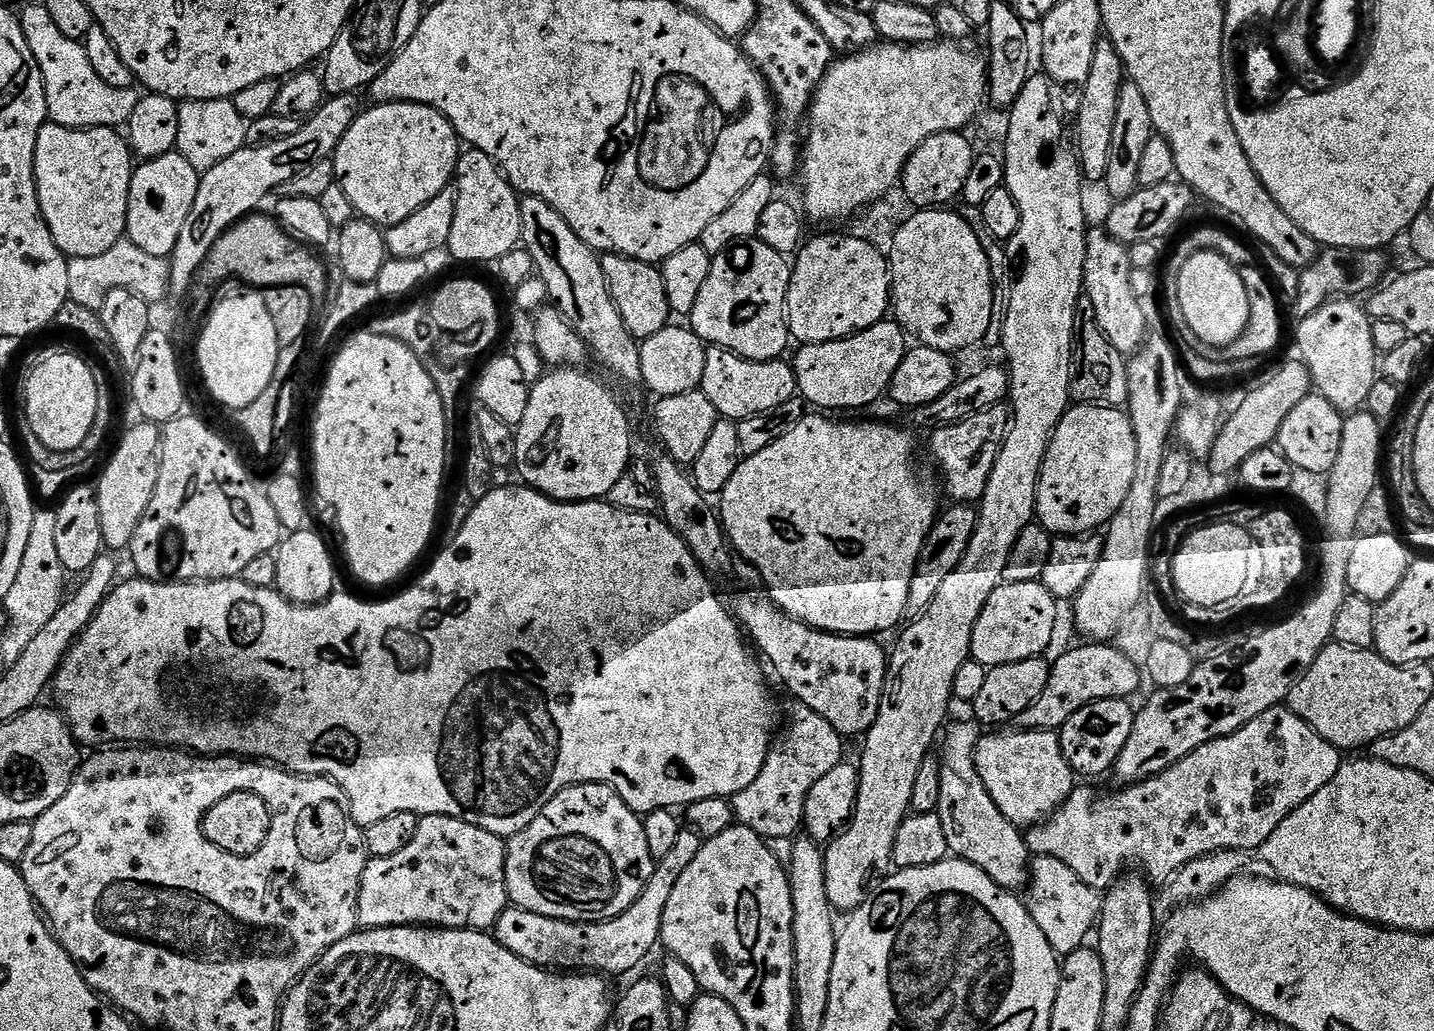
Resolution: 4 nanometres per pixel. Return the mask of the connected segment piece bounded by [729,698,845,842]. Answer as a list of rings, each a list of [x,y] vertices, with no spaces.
[[[792,698],[789,701],[789,725],[785,732],[775,735],[768,745],[766,762],[758,777],[729,801],[733,819],[768,842],[784,840],[799,833],[810,790],[823,775],[830,774],[845,759],[845,741],[840,732],[801,700]]]

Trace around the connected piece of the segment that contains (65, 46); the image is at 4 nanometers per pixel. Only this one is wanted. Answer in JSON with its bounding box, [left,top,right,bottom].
[18,3,138,129]

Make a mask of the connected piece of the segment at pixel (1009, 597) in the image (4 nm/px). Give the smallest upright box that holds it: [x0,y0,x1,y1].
[971,580,1058,670]

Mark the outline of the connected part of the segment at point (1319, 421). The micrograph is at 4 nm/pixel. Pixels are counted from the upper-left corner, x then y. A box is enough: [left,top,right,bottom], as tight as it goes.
[1275,394,1345,478]

